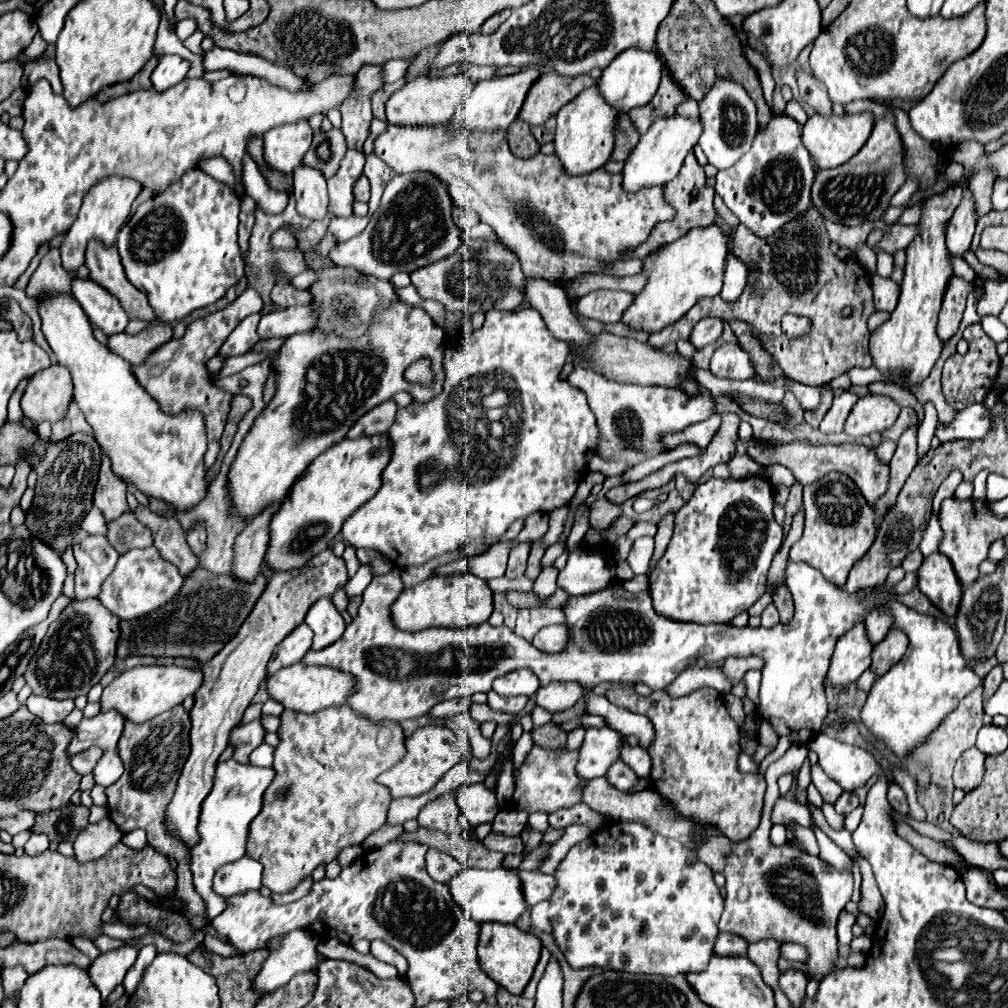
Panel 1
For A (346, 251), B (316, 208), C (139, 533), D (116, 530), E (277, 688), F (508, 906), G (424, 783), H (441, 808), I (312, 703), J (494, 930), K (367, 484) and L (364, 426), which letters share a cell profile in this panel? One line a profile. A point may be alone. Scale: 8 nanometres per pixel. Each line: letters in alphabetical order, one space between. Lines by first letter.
A
B
C D
E I
F
G
H
J
K
L

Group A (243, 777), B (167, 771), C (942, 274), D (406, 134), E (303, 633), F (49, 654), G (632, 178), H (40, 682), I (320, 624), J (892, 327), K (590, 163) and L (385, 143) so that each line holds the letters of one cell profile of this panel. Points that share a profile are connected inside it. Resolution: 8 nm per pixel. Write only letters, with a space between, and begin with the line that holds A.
A
B
C J
D L
E
F H
G
I
K

